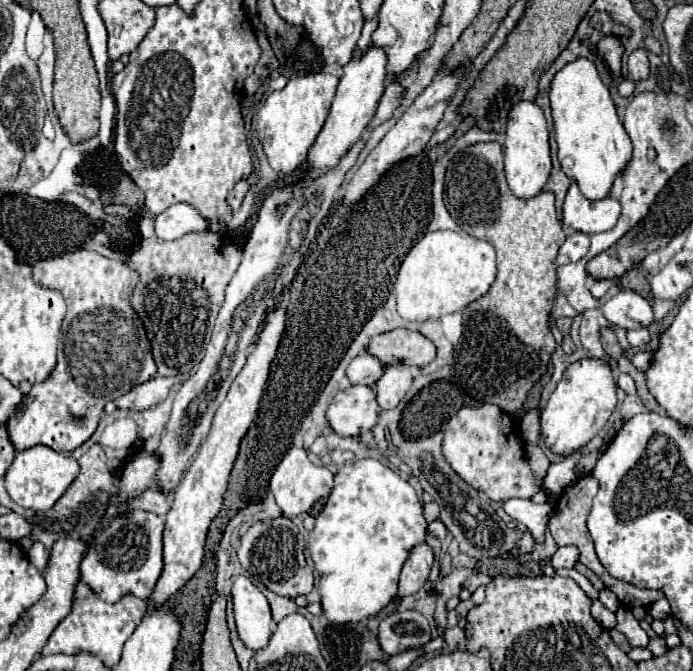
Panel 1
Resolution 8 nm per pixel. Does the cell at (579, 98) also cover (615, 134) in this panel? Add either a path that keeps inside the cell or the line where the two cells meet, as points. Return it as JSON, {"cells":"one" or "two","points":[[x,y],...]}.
{"cells":"one","points":[[599,110]]}

